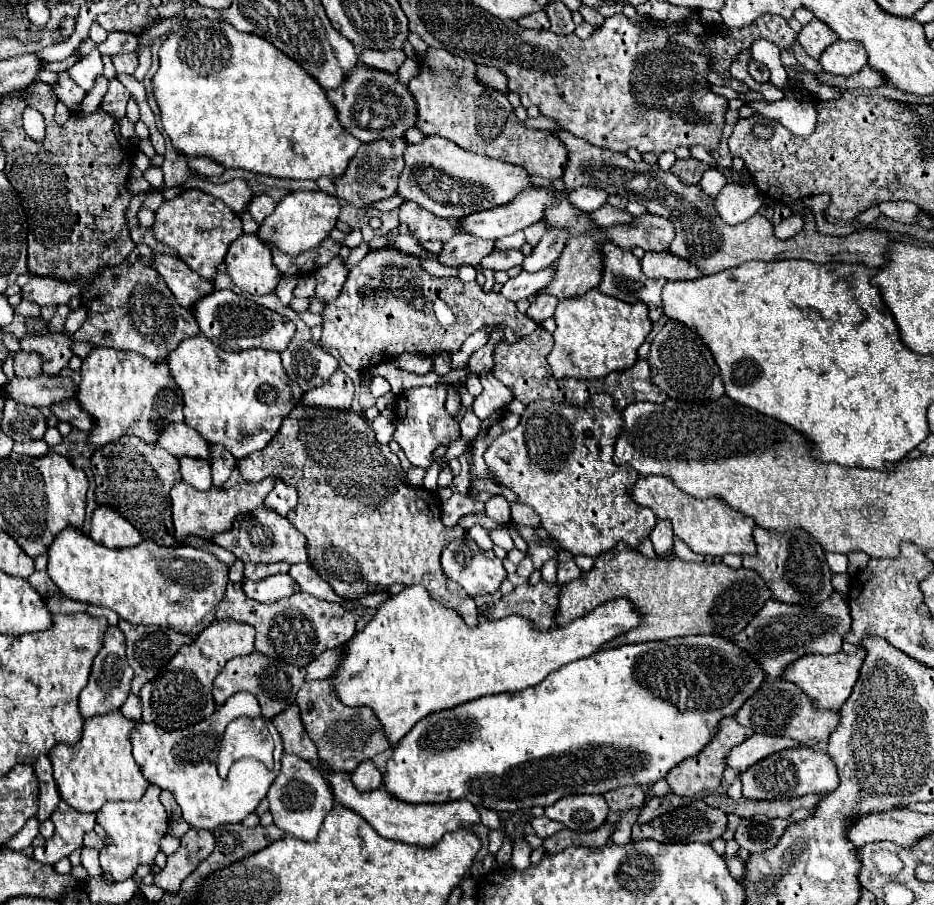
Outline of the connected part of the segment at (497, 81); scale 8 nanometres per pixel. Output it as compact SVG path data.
M477 65L477 81L507 93L507 75L503 75L503 71L499 71L497 67L485 67L485 65Z

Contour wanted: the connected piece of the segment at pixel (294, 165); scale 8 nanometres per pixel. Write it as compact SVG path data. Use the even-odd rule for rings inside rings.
M199 19L199 21L189 21L185 25L181 25L159 49L159 69L153 75L153 95L155 101L159 105L161 111L161 123L165 133L171 137L173 147L185 155L185 157L209 157L215 163L221 163L223 167L231 167L231 169L245 169L245 171L253 171L253 173L261 173L261 175L271 175L271 177L287 177L287 179L319 179L319 177L337 177L339 173L343 173L343 169L347 167L347 161L351 161L351 157L357 153L361 141L343 133L339 121L335 121L335 111L331 109L331 103L327 101L327 95L323 93L323 89L319 89L319 85L315 85L315 81L311 81L307 77L307 73L303 73L303 69L299 69L299 65L295 65L289 57L283 57L283 53L279 53L279 49L275 49L269 41L263 41L261 37L255 37L253 33L239 33L231 23L227 21L217 21L217 19Z

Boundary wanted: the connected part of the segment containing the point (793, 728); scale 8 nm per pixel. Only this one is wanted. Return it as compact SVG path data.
M769 679L755 691L753 697L749 697L745 701L745 705L737 711L735 719L741 725L753 729L755 733L789 737L789 739L801 741L807 747L821 749L821 745L827 745L827 737L831 735L831 729L835 729L839 713L837 711L827 711L827 709L825 711L815 709L811 705L811 701L807 701L805 693L801 693L801 689L797 685L791 685L789 681Z

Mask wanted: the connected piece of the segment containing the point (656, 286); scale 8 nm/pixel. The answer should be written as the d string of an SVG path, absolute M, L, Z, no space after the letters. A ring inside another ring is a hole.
M605 241L603 249L603 277L599 283L599 291L611 297L617 297L625 303L641 301L649 309L661 307L661 289L665 281L651 281L643 277L639 259L627 251L617 247L611 241Z

